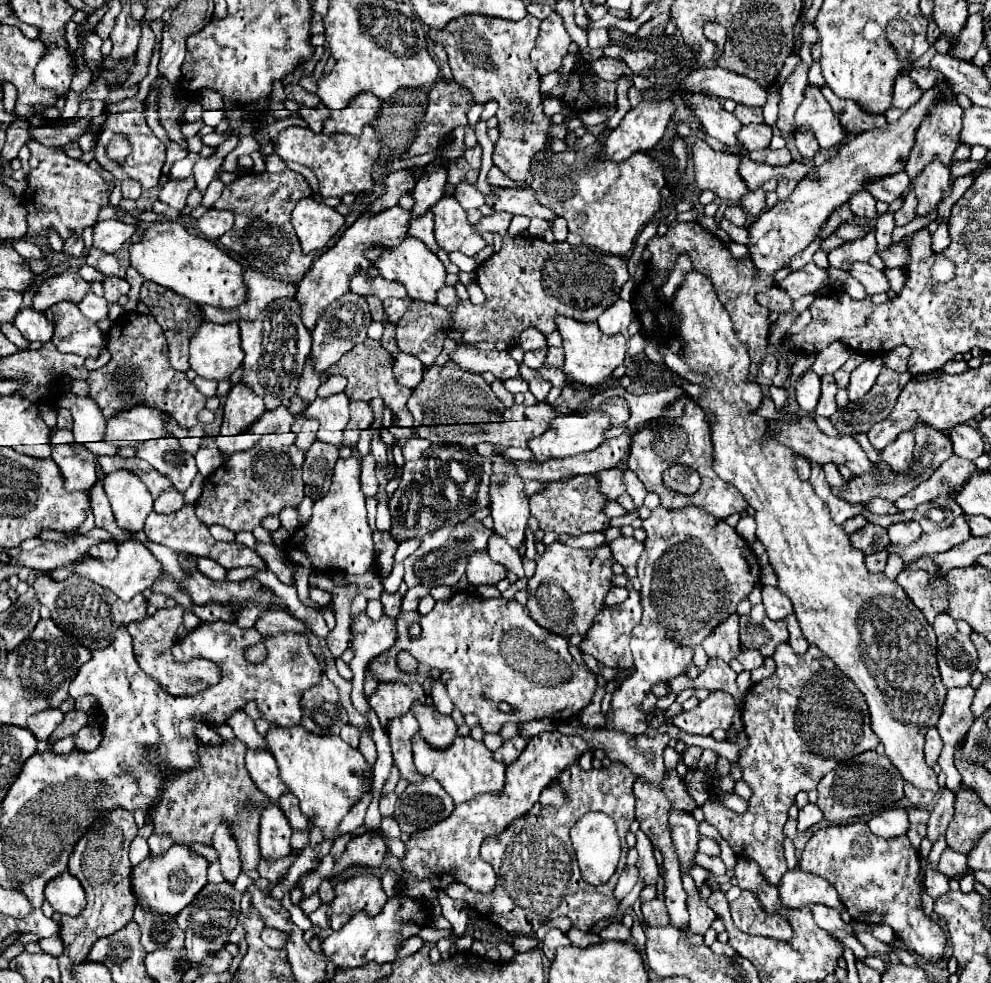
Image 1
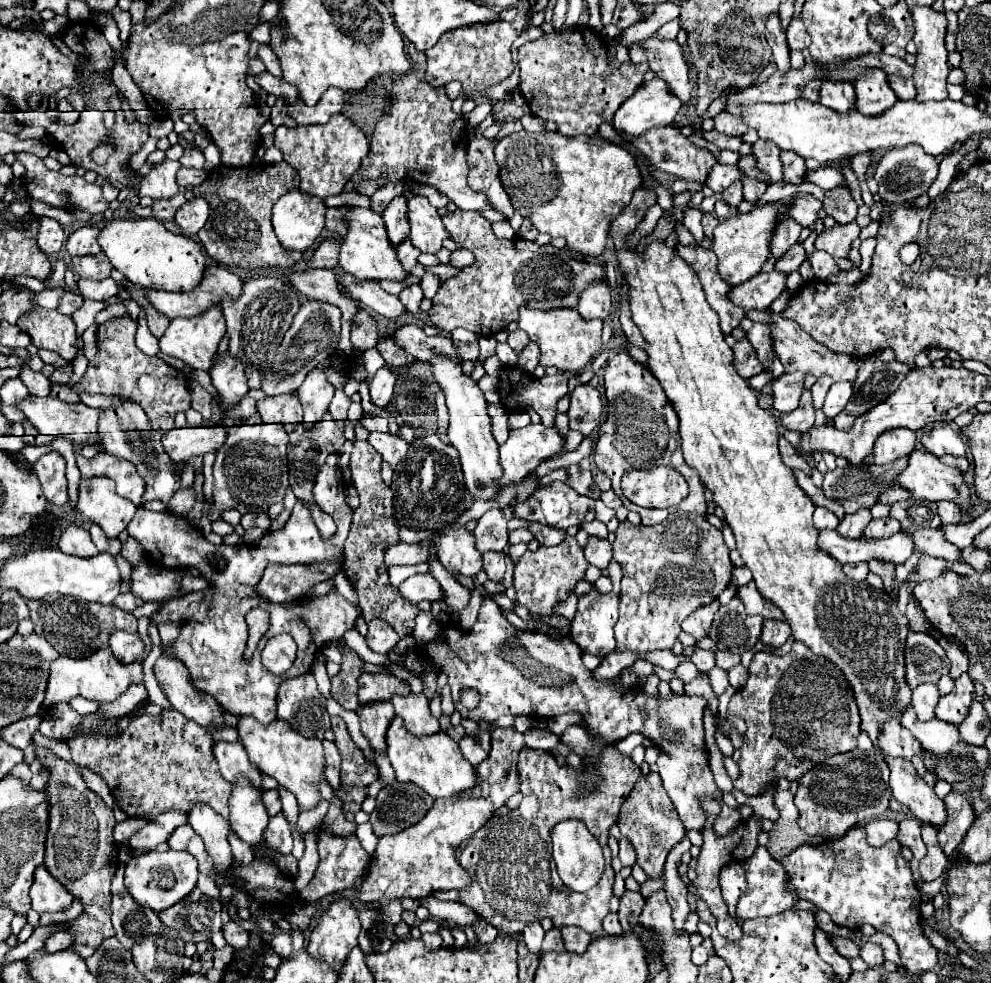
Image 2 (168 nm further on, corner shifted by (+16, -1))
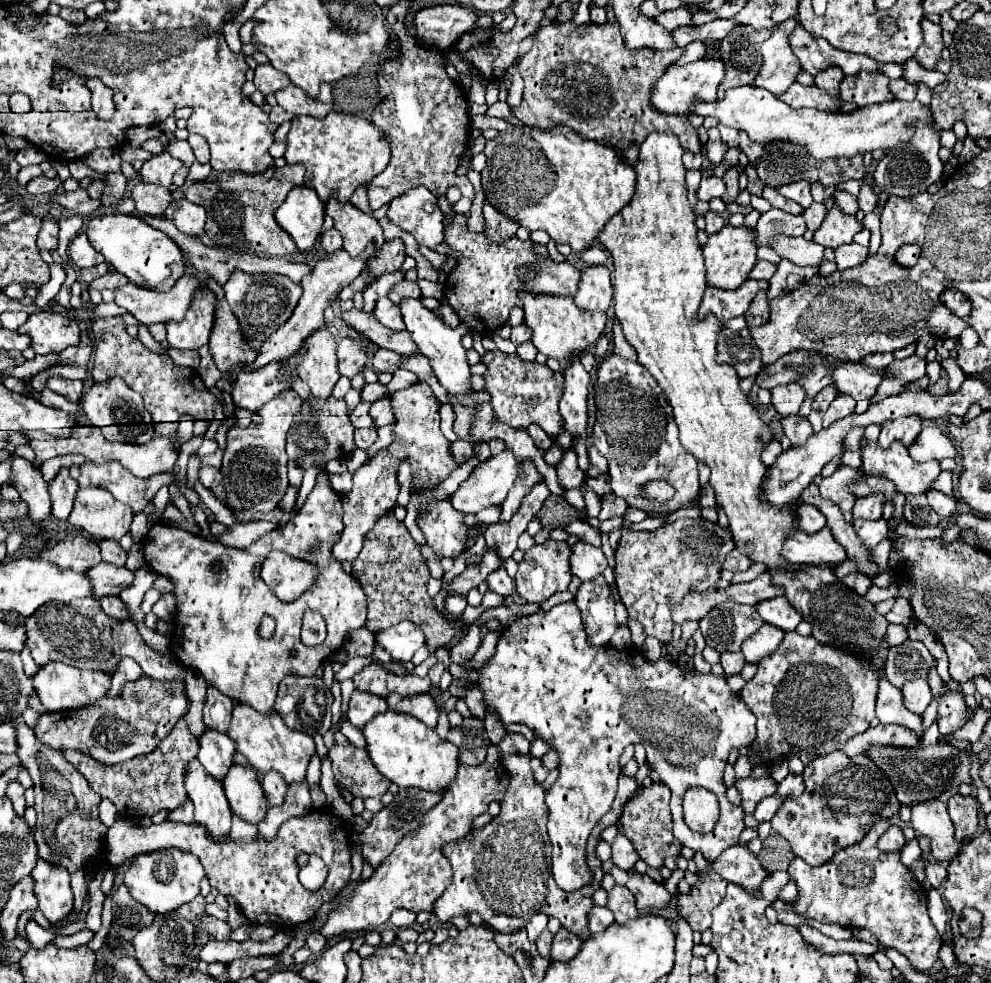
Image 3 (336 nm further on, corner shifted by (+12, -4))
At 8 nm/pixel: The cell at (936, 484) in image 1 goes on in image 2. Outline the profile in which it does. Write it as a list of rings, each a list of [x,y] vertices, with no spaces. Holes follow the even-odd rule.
[[[892,487],[886,493],[882,493],[878,501],[884,503],[884,505],[894,505],[894,503],[906,501],[906,499],[910,499],[910,491],[906,491],[904,487]]]

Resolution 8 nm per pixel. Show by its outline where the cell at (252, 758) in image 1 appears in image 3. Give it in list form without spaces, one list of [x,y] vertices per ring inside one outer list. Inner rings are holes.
[[[206,728],[202,736],[198,736],[198,760],[206,768],[208,774],[222,780],[224,774],[232,766],[232,756],[236,752],[236,744],[224,734],[212,728]]]

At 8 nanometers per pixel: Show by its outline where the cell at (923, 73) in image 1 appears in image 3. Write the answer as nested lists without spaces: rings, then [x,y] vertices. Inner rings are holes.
[[[898,78],[898,80],[890,80],[890,92],[894,94],[896,100],[904,100],[904,102],[912,102],[916,98],[916,86],[914,84],[908,84],[904,78]]]

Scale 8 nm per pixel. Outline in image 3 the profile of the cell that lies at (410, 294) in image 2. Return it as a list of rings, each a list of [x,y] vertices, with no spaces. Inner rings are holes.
[[[402,280],[402,282],[398,282],[398,284],[392,288],[392,292],[388,294],[388,298],[390,298],[394,304],[398,304],[400,298],[422,298],[422,294],[420,294],[420,288],[418,288],[416,282]]]

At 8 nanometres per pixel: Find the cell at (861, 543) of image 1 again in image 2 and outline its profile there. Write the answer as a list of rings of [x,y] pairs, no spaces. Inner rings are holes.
[[[860,509],[860,511],[852,513],[852,515],[844,515],[844,519],[840,521],[836,531],[846,539],[860,539],[864,535],[864,529],[870,523],[870,519],[872,517],[870,517],[868,509]]]

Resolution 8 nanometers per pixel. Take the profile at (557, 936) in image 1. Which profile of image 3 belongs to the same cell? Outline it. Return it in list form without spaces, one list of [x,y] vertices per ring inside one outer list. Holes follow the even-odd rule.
[[[538,912],[538,914],[534,914],[532,918],[530,918],[530,922],[526,924],[526,932],[528,932],[528,938],[534,942],[536,940],[536,936],[546,928],[546,924],[548,924],[548,916],[546,914],[542,914],[542,912]]]

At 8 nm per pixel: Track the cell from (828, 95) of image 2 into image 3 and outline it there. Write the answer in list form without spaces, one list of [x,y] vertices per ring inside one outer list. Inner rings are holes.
[[[830,66],[830,68],[822,70],[820,74],[816,74],[814,84],[816,84],[820,90],[828,92],[830,96],[838,96],[838,86],[840,86],[842,78],[844,78],[842,70],[840,70],[838,66]]]

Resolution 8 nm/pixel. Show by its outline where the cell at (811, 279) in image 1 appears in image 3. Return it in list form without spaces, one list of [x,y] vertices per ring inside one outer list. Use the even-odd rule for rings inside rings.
[[[746,280],[736,290],[716,290],[714,286],[707,286],[698,316],[706,318],[708,314],[714,314],[720,322],[742,316],[748,310],[758,290],[768,290],[768,282],[766,280]]]

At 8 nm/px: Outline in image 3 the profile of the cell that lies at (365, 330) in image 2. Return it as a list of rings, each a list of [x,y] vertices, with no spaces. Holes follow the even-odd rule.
[[[342,338],[338,344],[338,372],[354,378],[366,364],[366,350],[360,338]]]

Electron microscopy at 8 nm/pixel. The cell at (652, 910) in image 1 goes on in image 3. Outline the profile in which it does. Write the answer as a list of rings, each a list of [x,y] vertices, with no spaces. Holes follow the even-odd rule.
[[[614,886],[610,892],[608,892],[608,904],[606,908],[612,910],[614,918],[618,924],[624,924],[626,920],[632,920],[638,916],[638,910],[636,910],[636,900],[632,896],[632,892],[626,890],[626,886]]]

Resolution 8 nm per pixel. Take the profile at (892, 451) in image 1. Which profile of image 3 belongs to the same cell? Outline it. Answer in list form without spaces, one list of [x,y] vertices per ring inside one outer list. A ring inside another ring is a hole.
[[[904,416],[896,420],[888,420],[882,424],[882,432],[878,438],[878,444],[882,448],[888,448],[894,440],[900,440],[904,446],[910,446],[916,440],[916,434],[922,430],[920,416]]]

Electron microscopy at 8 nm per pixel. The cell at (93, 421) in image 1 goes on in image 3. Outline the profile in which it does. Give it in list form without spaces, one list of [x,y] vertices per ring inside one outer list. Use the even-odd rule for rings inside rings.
[[[50,376],[46,380],[46,388],[68,398],[70,402],[78,402],[80,394],[84,392],[84,382],[82,380],[66,380],[66,378],[60,378],[60,376]]]

